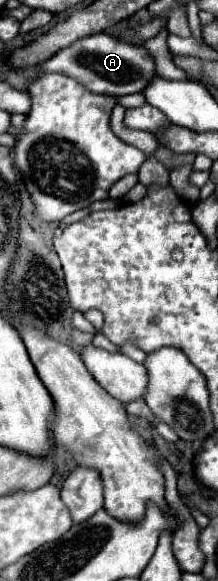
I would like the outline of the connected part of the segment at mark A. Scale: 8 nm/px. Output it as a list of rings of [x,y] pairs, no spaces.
[[[106,33],[82,37],[82,39],[74,41],[72,45],[60,49],[54,57],[50,57],[50,61],[44,63],[44,71],[64,73],[64,75],[76,79],[78,83],[82,83],[92,93],[114,95],[114,97],[142,91],[156,73],[154,59],[150,57],[150,53],[146,53],[146,49],[142,49],[138,45],[130,45],[126,41],[120,41],[114,35],[106,35]]]

